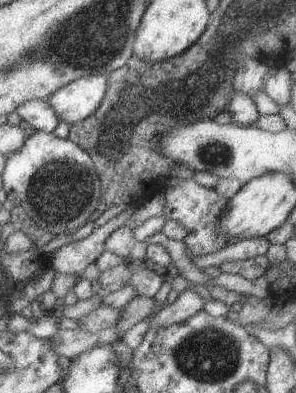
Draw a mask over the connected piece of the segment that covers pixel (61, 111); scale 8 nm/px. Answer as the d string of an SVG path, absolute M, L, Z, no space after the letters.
M107 75L75 78L73 81L58 87L52 94L46 97L45 101L53 108L59 121L64 121L70 125L93 113L93 110L99 105L103 97L105 88L107 87L106 83Z

